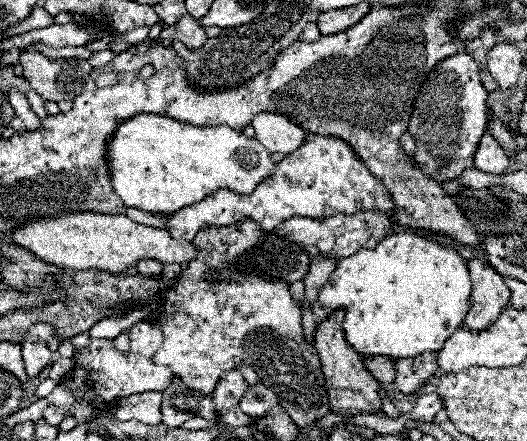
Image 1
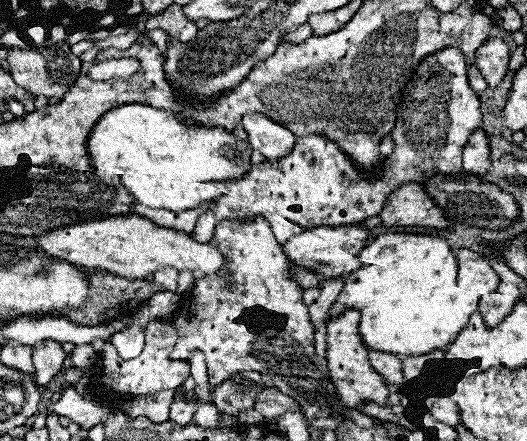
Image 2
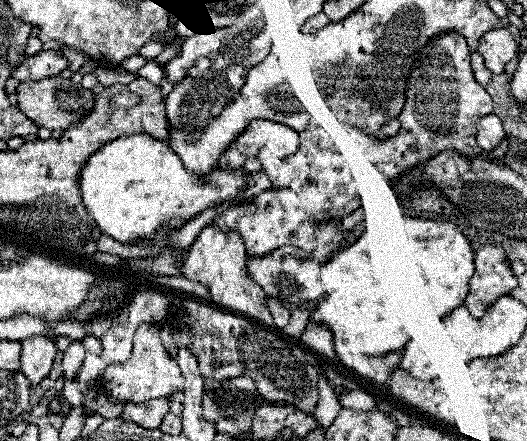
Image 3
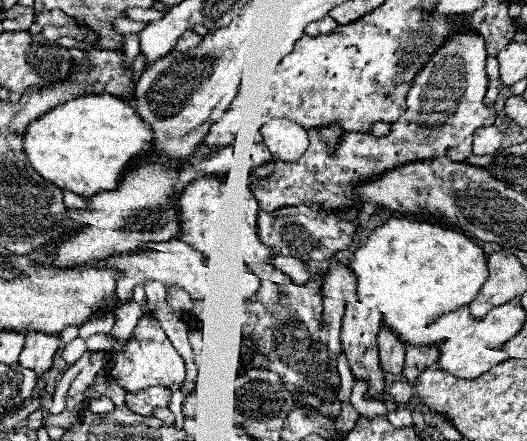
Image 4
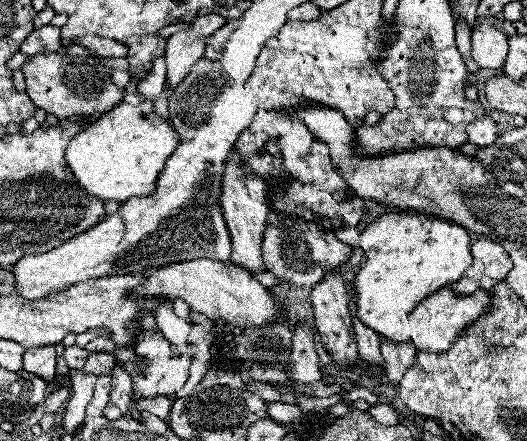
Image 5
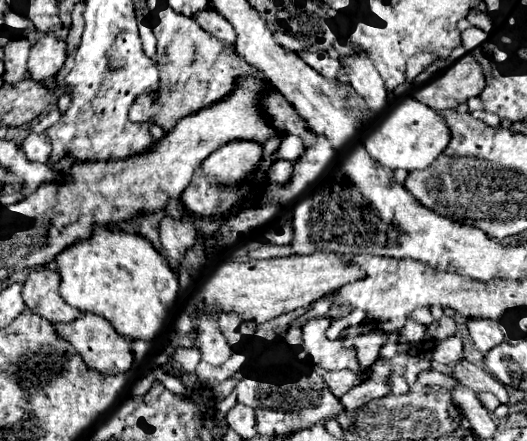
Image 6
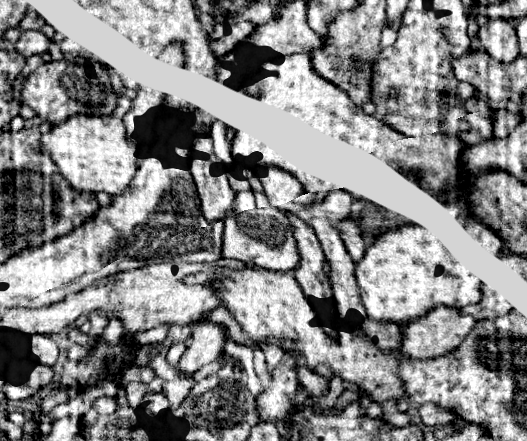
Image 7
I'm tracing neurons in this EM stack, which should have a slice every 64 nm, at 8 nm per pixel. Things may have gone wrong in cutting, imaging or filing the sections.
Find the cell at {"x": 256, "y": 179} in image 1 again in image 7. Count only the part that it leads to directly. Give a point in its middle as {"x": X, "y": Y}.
{"x": 93, "y": 152}

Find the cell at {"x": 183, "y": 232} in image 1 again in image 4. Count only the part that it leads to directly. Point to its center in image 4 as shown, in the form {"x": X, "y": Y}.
{"x": 323, "y": 181}

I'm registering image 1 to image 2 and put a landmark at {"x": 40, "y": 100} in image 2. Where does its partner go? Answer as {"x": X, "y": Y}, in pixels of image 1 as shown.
{"x": 49, "y": 103}

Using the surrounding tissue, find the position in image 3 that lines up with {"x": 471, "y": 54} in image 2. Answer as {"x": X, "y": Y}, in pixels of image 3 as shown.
{"x": 476, "y": 47}

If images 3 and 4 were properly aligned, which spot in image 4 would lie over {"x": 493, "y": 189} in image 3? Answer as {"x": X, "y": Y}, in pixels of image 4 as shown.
{"x": 487, "y": 197}

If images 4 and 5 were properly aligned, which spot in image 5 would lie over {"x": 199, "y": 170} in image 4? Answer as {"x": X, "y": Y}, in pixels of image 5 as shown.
{"x": 230, "y": 182}

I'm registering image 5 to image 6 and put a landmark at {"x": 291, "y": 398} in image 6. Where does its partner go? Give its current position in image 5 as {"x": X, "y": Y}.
{"x": 203, "y": 421}

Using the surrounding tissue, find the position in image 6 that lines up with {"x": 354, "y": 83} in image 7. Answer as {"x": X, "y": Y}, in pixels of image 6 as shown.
{"x": 179, "y": 100}

